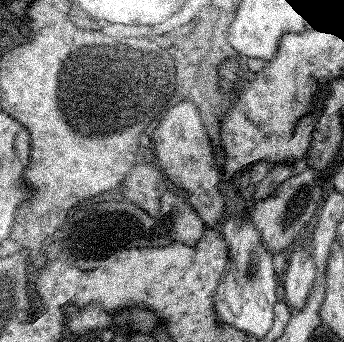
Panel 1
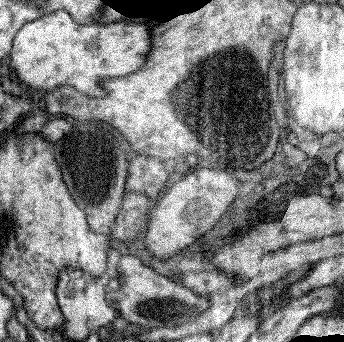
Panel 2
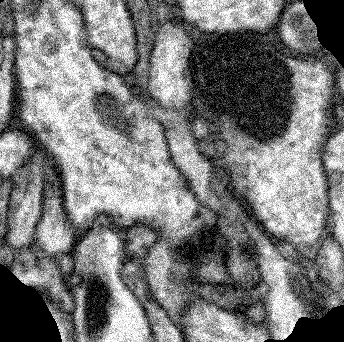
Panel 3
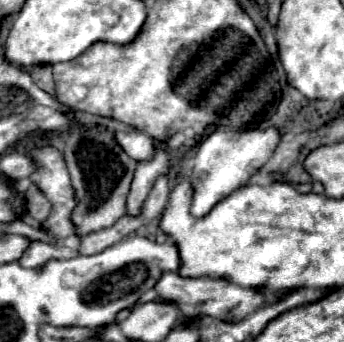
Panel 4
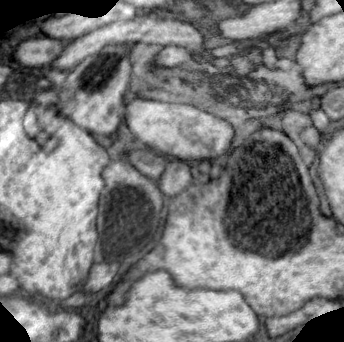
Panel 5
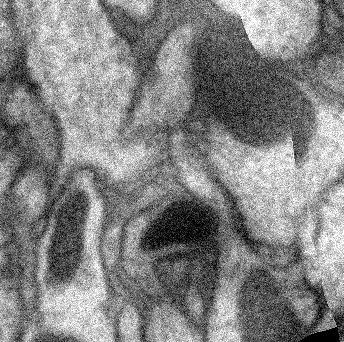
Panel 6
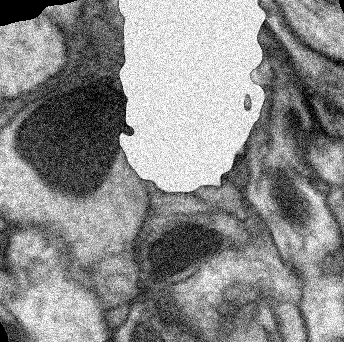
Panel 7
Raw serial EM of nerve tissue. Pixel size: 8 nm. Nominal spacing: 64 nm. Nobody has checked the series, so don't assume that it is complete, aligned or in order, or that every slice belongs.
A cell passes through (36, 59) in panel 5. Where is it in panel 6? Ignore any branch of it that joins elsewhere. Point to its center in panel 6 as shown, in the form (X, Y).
(29, 194)

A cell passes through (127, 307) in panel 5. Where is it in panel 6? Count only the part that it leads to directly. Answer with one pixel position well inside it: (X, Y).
(343, 269)

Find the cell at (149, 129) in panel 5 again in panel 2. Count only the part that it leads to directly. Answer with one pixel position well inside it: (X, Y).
(188, 211)

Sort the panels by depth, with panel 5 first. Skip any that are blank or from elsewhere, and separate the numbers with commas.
5, 2, 1, 7, 4, 6, 3

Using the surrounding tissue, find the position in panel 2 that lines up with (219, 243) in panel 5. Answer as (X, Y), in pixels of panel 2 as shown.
(164, 101)

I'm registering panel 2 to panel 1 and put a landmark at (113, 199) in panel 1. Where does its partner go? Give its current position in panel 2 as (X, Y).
(120, 150)

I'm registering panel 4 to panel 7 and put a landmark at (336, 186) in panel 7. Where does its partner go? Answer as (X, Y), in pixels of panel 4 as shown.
(116, 333)

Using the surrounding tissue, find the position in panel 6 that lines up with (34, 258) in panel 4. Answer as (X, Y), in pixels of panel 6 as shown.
(115, 307)

